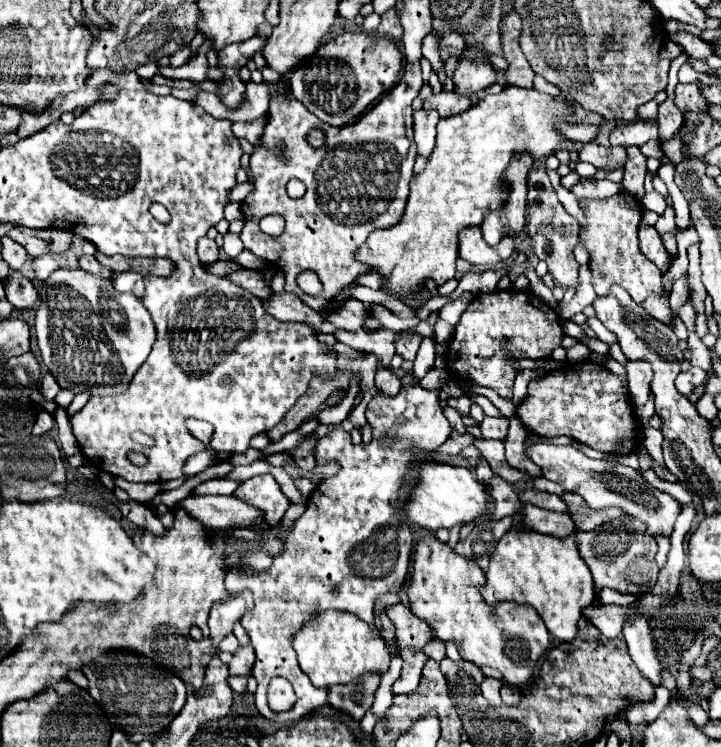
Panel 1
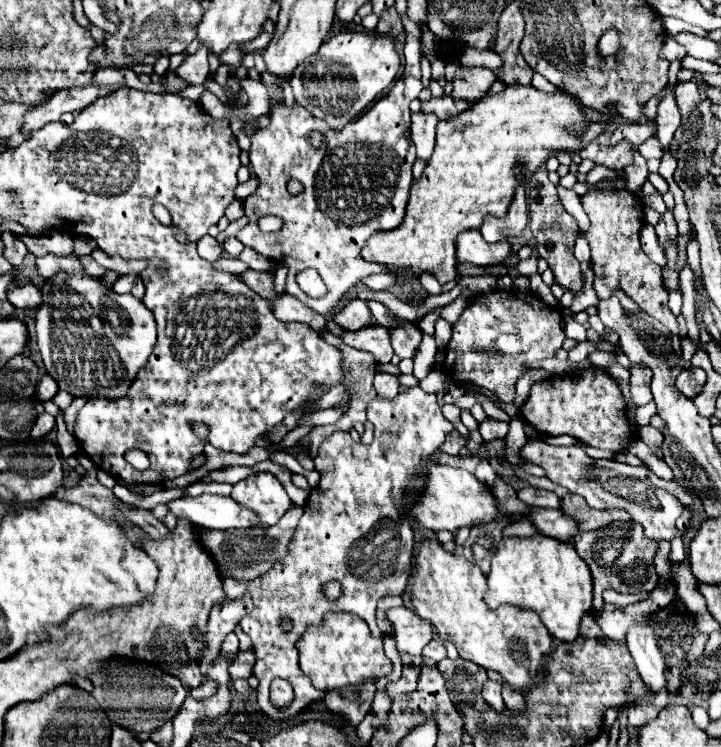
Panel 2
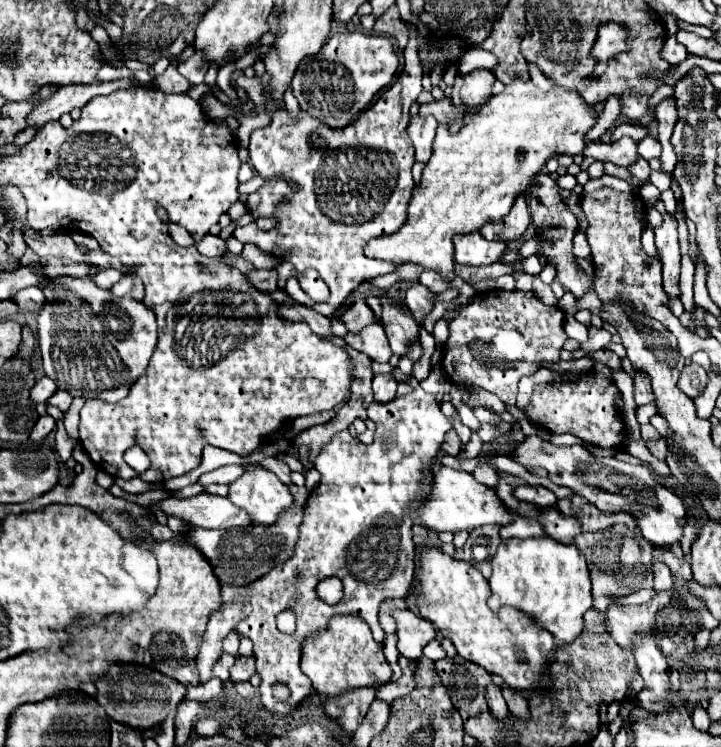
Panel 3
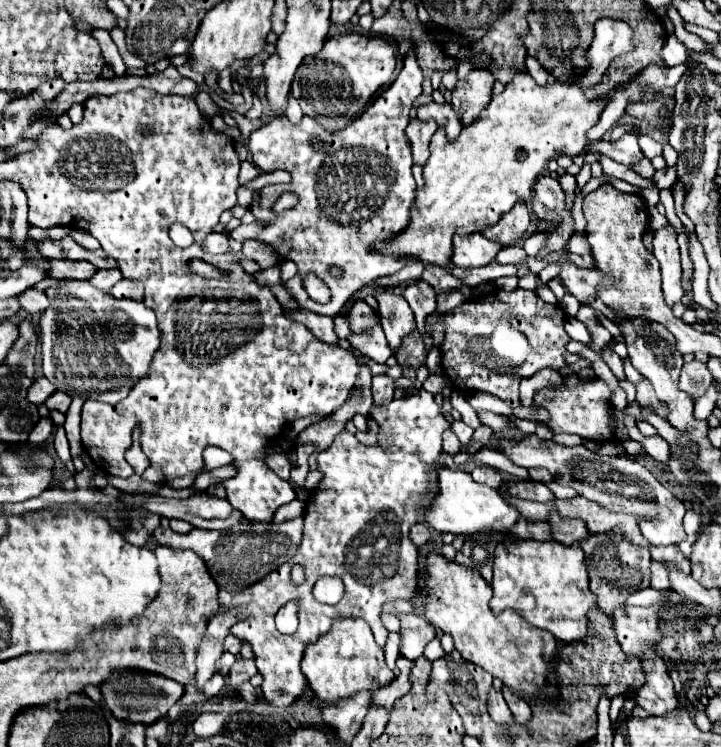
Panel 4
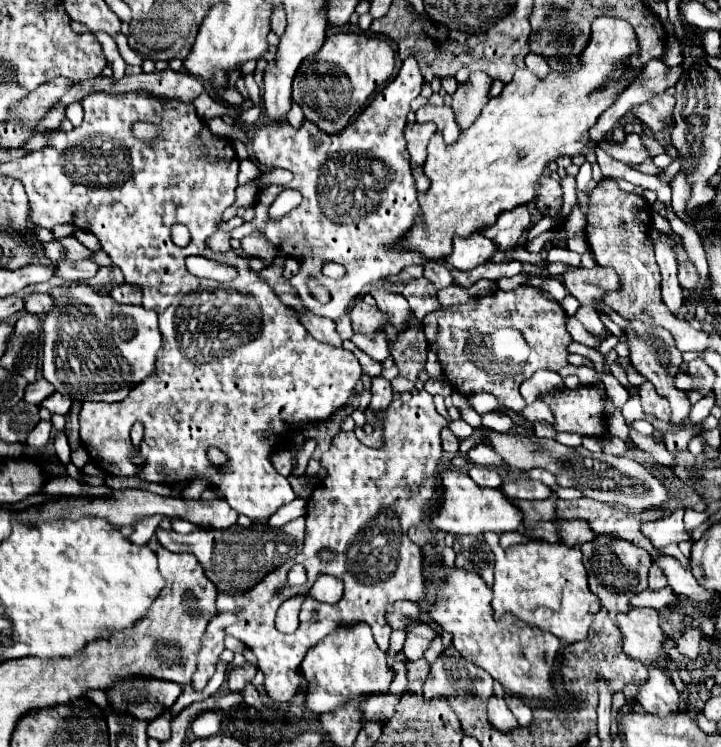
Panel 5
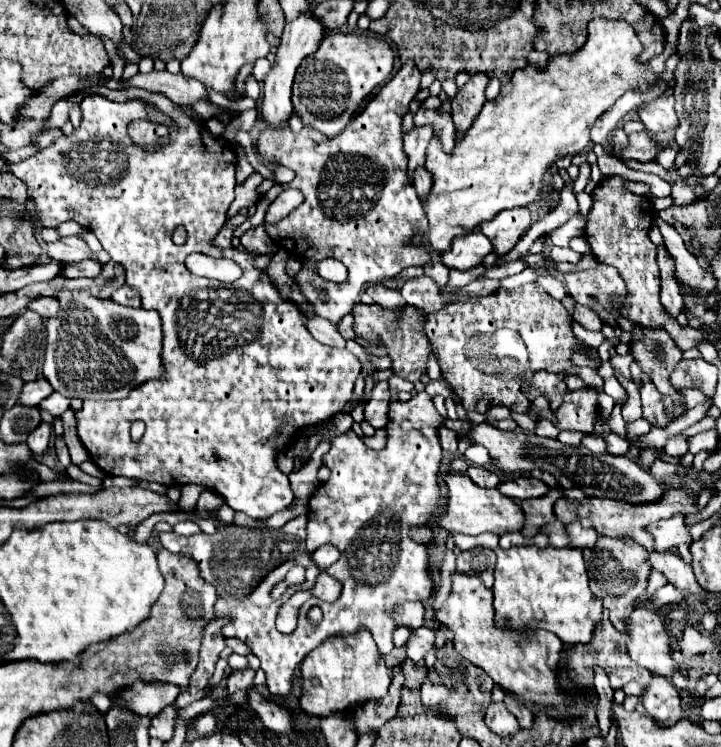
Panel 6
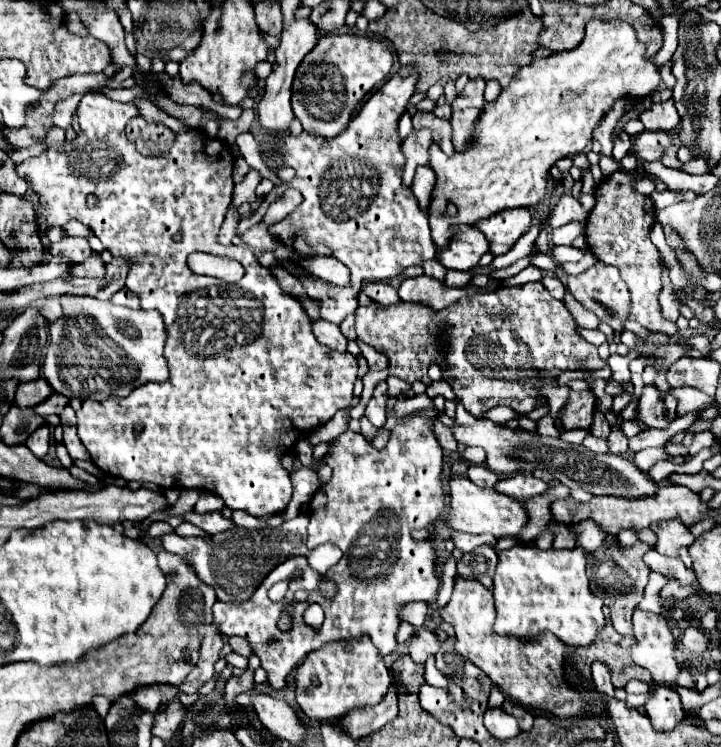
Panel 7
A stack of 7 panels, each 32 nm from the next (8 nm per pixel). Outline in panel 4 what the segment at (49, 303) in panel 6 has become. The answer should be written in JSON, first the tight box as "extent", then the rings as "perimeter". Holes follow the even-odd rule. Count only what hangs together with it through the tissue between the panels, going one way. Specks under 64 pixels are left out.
{"extent":[18,288,48,314],"perimeter":[[[28,288],[28,290],[20,292],[18,300],[20,300],[20,308],[26,312],[32,312],[32,314],[34,312],[40,314],[44,308],[48,308],[46,294],[42,290],[36,290],[36,288]]]}

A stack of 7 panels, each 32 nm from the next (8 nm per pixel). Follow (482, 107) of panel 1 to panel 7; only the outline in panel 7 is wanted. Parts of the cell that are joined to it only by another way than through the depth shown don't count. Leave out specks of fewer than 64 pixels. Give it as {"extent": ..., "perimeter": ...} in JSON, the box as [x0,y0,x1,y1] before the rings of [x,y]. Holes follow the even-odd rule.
{"extent":[428,18,660,246],"perimeter":[[[594,18],[586,24],[586,36],[578,48],[570,52],[558,52],[548,58],[536,58],[530,66],[524,66],[514,74],[512,82],[502,90],[496,102],[484,104],[484,110],[472,130],[472,138],[462,152],[446,156],[440,146],[432,142],[428,150],[428,166],[436,174],[436,186],[432,190],[432,200],[428,206],[428,220],[434,246],[448,246],[454,230],[462,224],[474,226],[478,220],[490,218],[496,212],[508,208],[528,208],[544,198],[548,186],[548,170],[556,164],[556,160],[584,152],[588,140],[592,138],[592,130],[616,100],[626,94],[644,98],[660,86],[660,72],[652,60],[644,58],[644,52],[646,46],[636,38],[636,32],[628,22]],[[450,202],[458,210],[454,216],[446,216]]]}

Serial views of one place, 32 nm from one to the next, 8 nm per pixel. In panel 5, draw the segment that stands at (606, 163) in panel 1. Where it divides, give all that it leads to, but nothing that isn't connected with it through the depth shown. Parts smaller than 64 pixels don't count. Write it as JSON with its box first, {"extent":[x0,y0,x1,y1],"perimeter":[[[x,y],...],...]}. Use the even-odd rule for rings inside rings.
{"extent":[596,134,650,166],"perimeter":[[[626,134],[624,142],[606,142],[606,140],[602,140],[596,146],[600,146],[614,160],[620,160],[620,162],[624,162],[628,166],[640,164],[646,158],[650,158],[648,152],[646,152],[646,148],[642,146],[638,134]]]}

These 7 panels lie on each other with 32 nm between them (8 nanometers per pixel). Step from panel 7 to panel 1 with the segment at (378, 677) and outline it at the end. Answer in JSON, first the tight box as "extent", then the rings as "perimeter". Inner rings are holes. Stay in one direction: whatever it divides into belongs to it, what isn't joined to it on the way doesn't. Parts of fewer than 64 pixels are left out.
{"extent":[292,612,390,688],"perimeter":[[[320,612],[316,618],[308,620],[298,632],[292,634],[292,648],[296,652],[298,666],[318,688],[348,684],[370,670],[378,670],[380,674],[384,674],[390,666],[390,654],[380,632],[376,632],[374,628],[370,628],[368,622],[352,616],[350,612]]]}

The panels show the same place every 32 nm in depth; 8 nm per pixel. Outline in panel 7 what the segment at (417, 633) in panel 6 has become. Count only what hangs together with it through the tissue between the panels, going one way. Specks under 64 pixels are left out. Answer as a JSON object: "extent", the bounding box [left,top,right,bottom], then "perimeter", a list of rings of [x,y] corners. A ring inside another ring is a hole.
{"extent":[408,628,440,664],"perimeter":[[[418,628],[412,638],[410,638],[410,644],[408,644],[408,654],[414,662],[418,664],[424,664],[426,658],[430,654],[436,654],[440,648],[438,640],[436,640],[436,634],[426,630],[426,628]]]}

